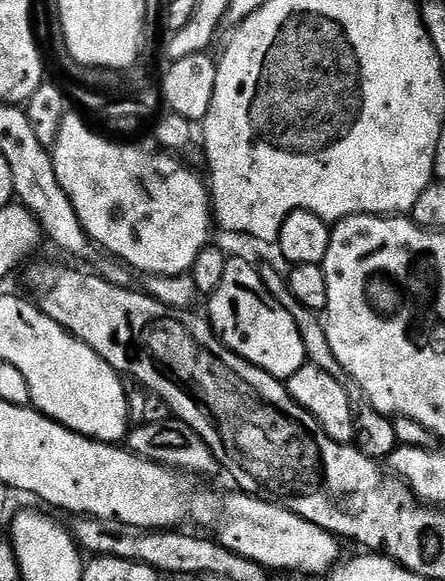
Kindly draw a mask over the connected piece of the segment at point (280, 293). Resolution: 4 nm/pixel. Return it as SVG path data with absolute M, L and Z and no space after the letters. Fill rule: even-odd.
M270 263L261 264L260 270L264 285L272 293L272 297L276 297L276 301L280 301L280 305L284 305L284 309L288 309L288 313L292 313L292 321L296 321L296 329L300 329L300 337L304 341L308 362L324 369L324 373L329 373L344 388L344 393L348 393L348 401L354 410L354 429L358 450L363 451L372 460L385 460L393 453L394 448L399 446L396 429L394 428L394 419L389 415L381 415L380 412L375 411L373 407L368 405L368 400L362 394L358 382L346 372L344 365L340 365L340 361L336 361L336 353L332 353L332 345L328 345L326 324L320 318L319 312L304 309L304 305L300 305L300 301L296 301L296 297L292 297L287 276L283 272L281 275Z

